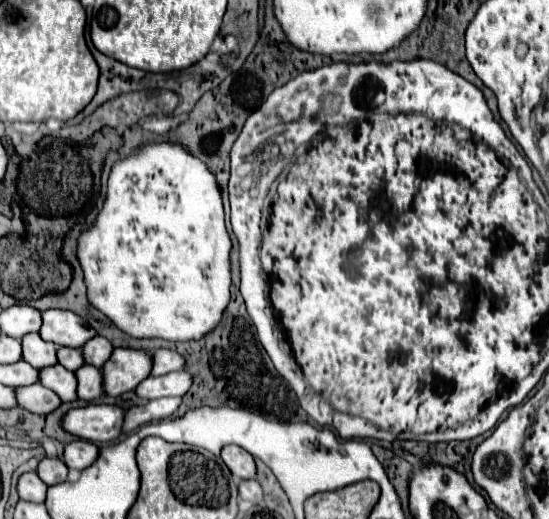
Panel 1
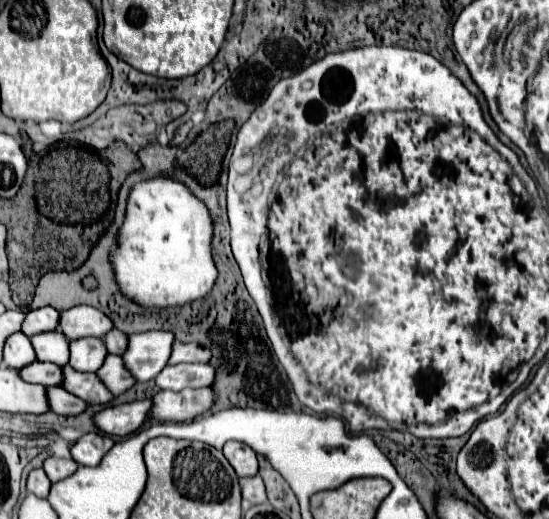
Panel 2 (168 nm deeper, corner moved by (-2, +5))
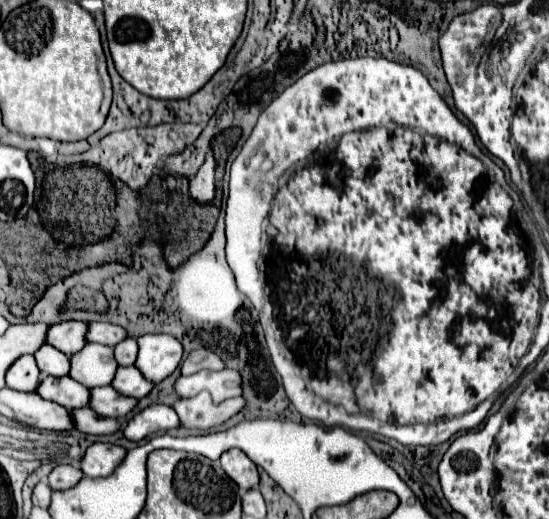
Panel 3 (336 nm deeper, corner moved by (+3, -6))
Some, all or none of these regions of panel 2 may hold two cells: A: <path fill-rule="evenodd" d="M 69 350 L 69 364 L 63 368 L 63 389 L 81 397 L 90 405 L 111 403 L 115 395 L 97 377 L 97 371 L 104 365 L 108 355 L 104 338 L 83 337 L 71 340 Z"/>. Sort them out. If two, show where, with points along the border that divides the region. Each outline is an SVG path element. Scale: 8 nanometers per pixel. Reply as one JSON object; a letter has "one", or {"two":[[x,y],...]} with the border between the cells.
{"A":{"two":[[68,364],[76,370],[96,373]]}}

